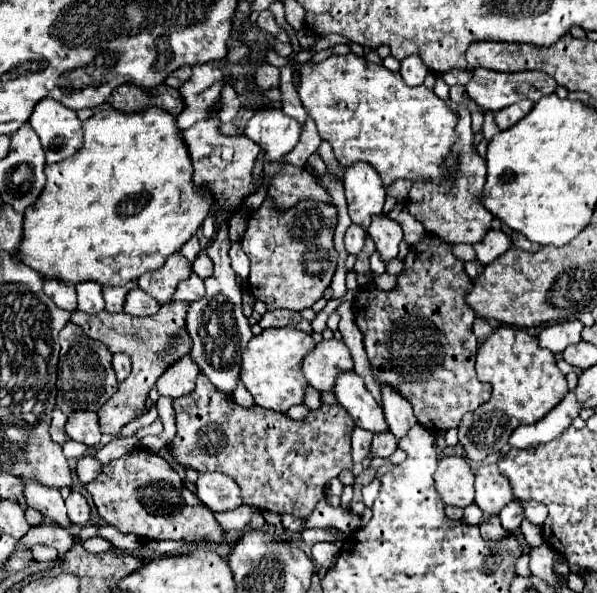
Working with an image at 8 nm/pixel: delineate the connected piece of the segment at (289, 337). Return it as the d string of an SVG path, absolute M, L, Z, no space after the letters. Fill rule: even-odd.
M292 327L264 329L260 335L254 335L250 339L248 347L242 353L240 379L260 407L286 413L292 405L304 401L304 387L308 385L308 381L302 375L300 361L308 351L312 351L312 347L312 337Z

